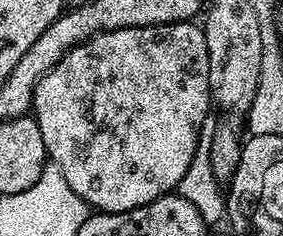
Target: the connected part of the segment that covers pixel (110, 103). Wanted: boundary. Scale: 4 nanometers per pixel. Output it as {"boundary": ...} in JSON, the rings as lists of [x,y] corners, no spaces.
{"boundary":[[[180,22],[99,32],[92,40],[86,40],[84,44],[69,49],[61,58],[61,62],[57,62],[57,66],[53,66],[44,74],[41,82],[37,82],[31,106],[50,163],[56,164],[61,174],[65,174],[65,182],[69,182],[69,190],[81,194],[81,198],[88,206],[99,212],[128,212],[145,206],[157,197],[174,193],[178,189],[181,178],[185,178],[185,170],[189,170],[193,162],[196,149],[201,146],[199,127],[206,122],[207,111],[212,111],[213,108],[209,90],[209,46],[205,46],[203,29],[195,22]]]}

